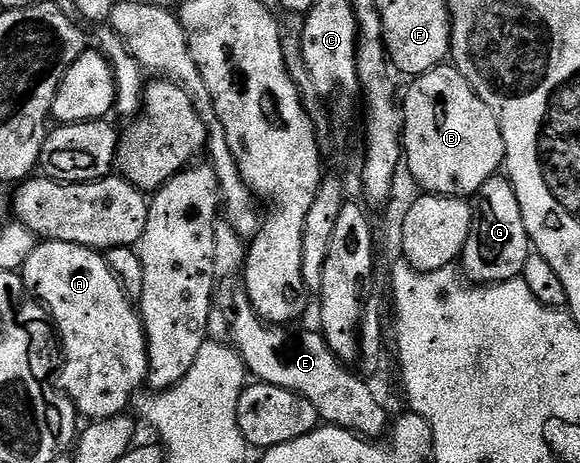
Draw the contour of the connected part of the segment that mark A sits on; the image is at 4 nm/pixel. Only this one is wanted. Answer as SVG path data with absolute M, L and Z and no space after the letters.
M44 239L30 251L22 276L25 290L48 310L58 334L63 357L59 384L72 400L77 414L81 418L88 417L84 419L89 422L121 416L127 410L124 408L131 403L132 396L140 388L143 390L148 380L148 340L133 298L125 295L123 287L104 261L104 253L78 243Z

